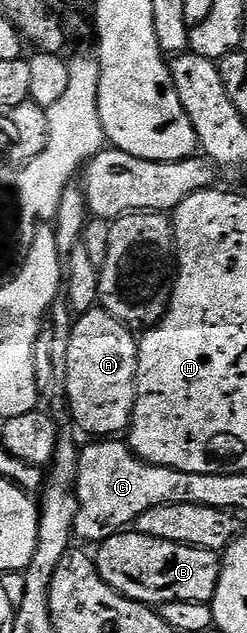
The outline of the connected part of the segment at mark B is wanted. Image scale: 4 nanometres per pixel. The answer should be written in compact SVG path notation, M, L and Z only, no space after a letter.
M137 531L114 533L102 541L98 549L99 554L94 554L93 560L103 582L113 587L122 597L152 607L176 603L210 603L215 597L223 570L220 554L214 549L169 543L165 539L153 539Z

